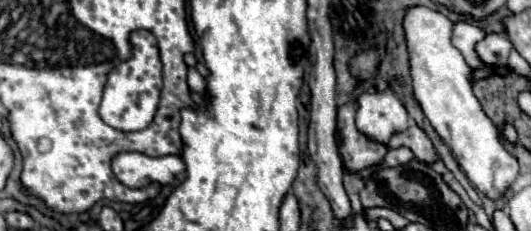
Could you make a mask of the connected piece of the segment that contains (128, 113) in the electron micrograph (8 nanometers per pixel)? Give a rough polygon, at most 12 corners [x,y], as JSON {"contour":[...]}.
{"contour":[[132,31],[132,57],[108,73],[102,121],[146,129],[160,103],[156,37]]}

